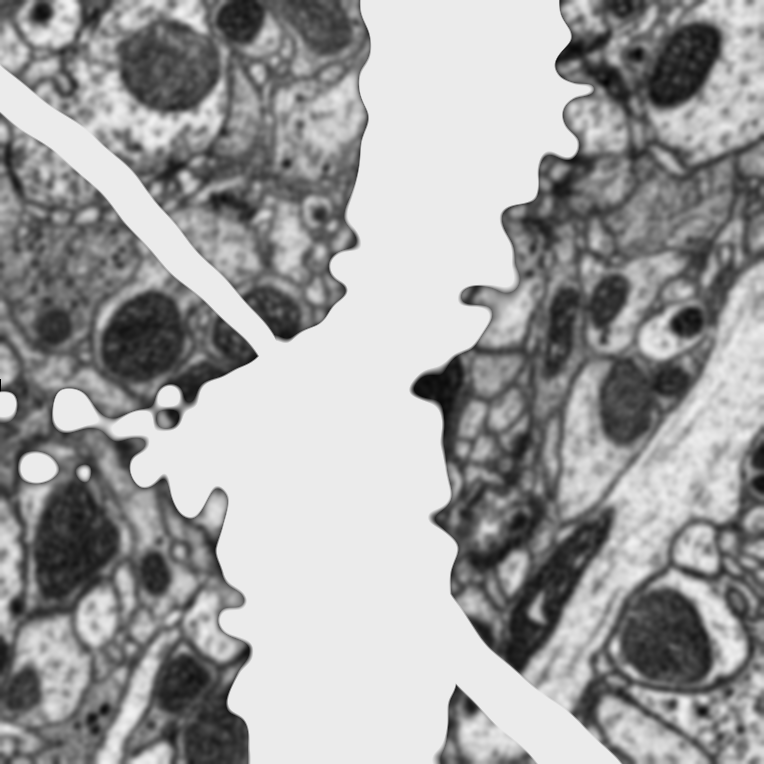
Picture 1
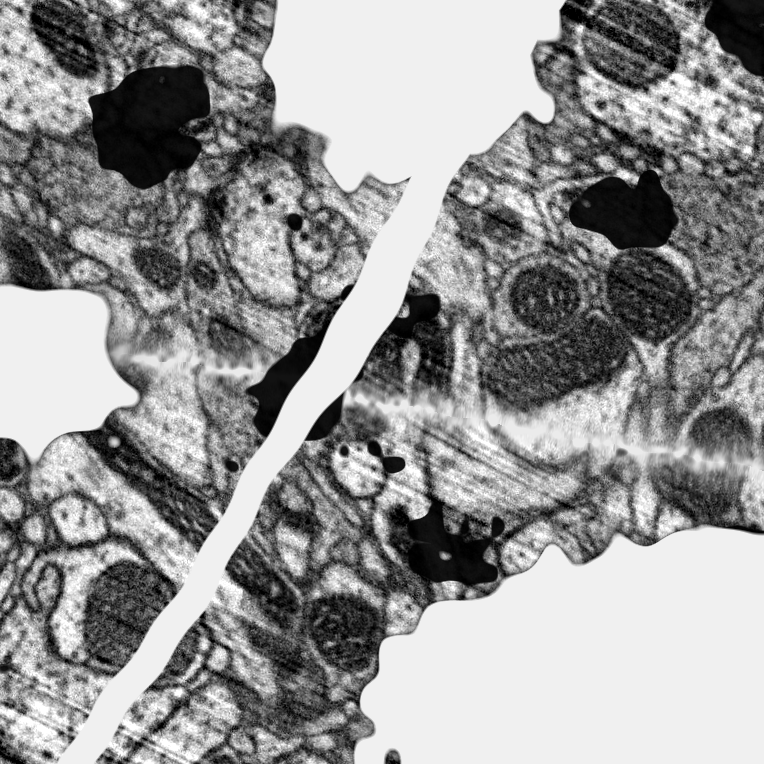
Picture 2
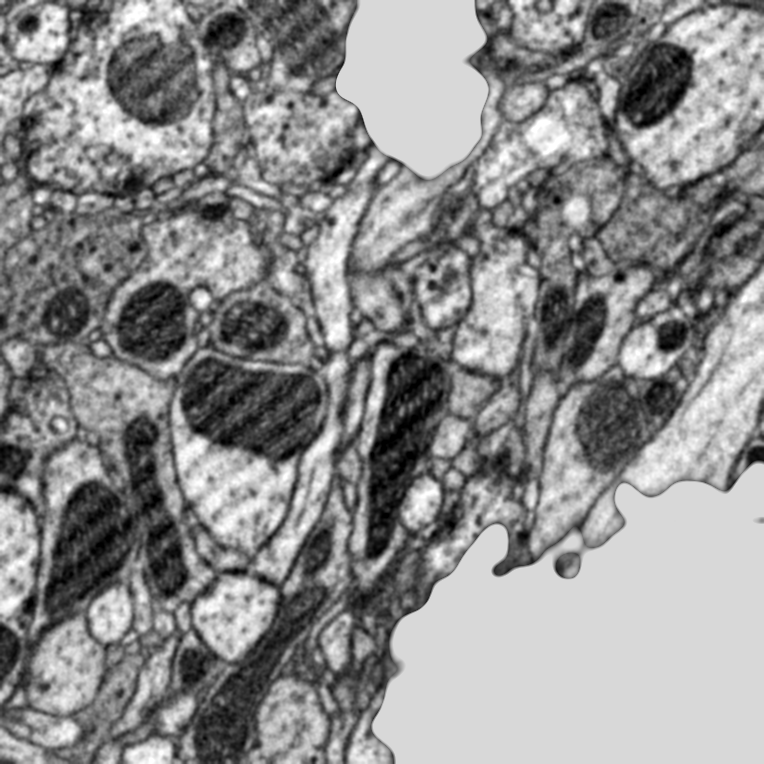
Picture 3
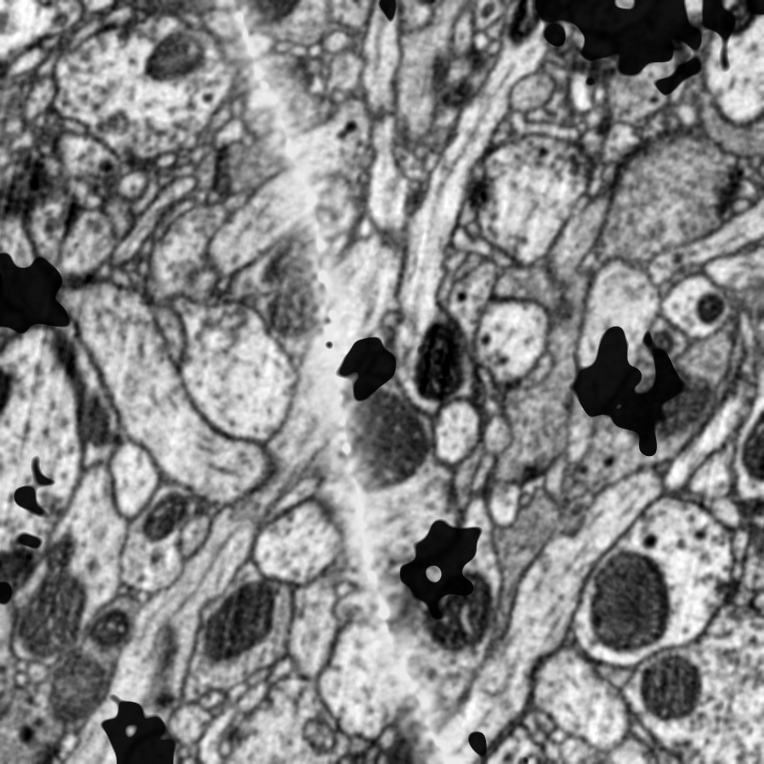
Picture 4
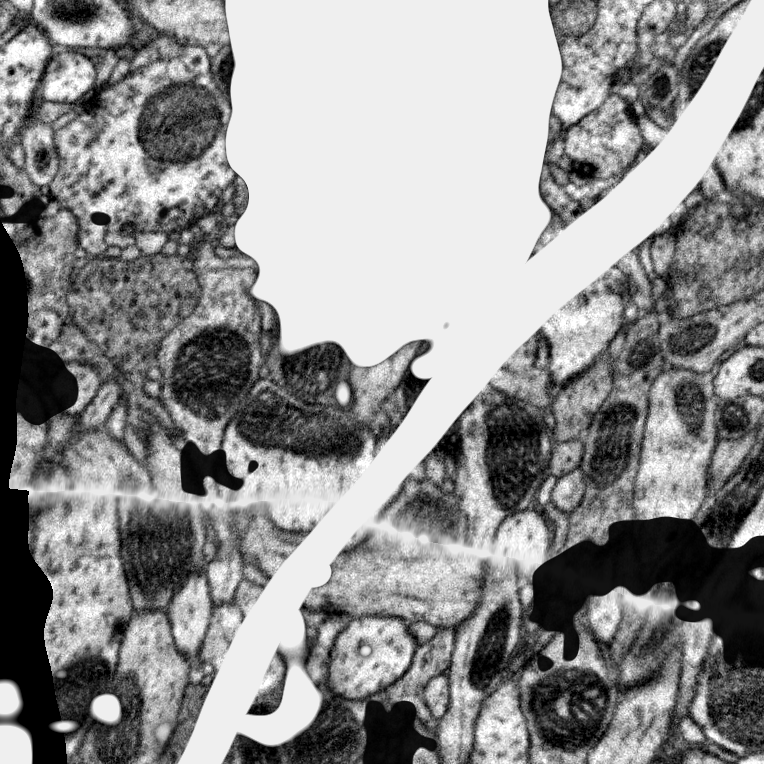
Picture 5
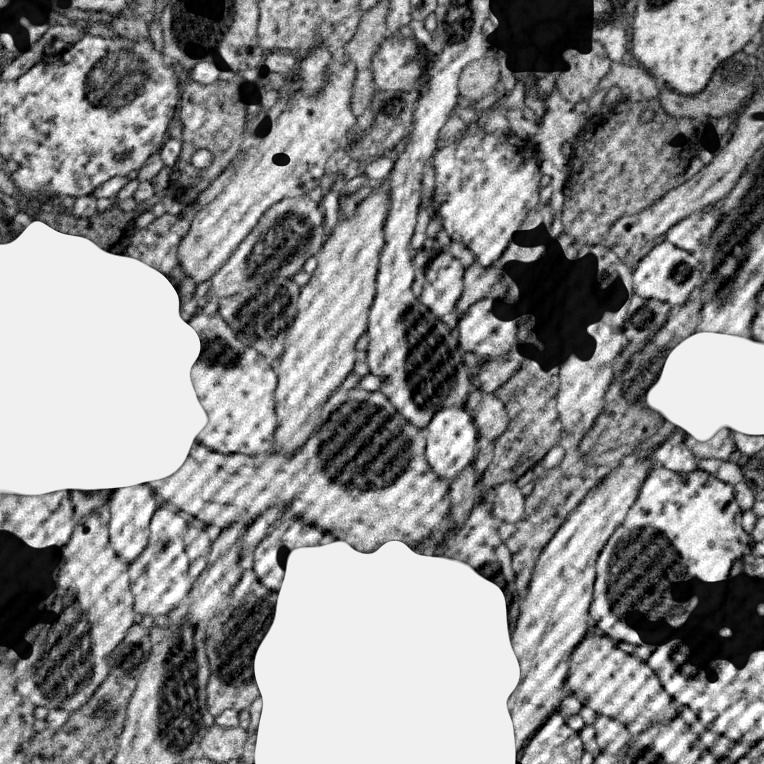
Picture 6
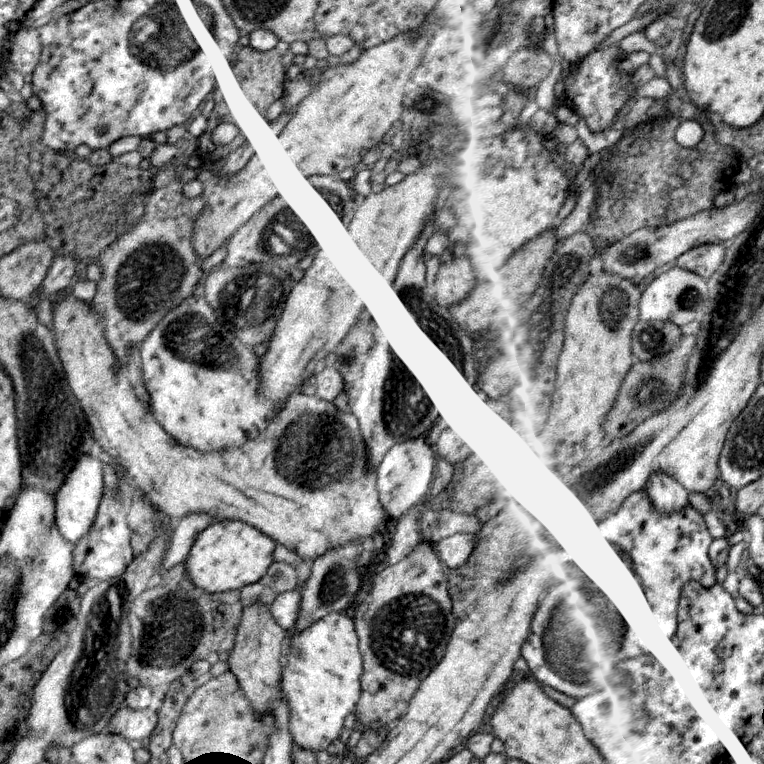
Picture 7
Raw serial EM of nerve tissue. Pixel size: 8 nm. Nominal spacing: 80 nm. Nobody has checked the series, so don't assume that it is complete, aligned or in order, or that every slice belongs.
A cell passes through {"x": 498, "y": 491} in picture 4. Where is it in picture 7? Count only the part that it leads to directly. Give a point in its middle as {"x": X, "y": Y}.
{"x": 452, "y": 552}

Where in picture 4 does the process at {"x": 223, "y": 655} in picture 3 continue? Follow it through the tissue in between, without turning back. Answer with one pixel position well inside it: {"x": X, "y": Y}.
{"x": 293, "y": 549}

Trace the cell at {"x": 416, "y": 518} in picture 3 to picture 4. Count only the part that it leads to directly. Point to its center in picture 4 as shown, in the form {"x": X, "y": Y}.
{"x": 457, "y": 426}

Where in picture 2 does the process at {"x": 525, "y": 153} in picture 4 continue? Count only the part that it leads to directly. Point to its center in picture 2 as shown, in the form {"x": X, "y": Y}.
{"x": 254, "y": 215}

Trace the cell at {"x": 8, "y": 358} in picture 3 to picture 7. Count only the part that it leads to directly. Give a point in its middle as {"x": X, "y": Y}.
{"x": 17, "y": 276}

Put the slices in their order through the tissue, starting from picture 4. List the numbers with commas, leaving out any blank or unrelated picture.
4, 6, 7, 5, 2, 1, 3

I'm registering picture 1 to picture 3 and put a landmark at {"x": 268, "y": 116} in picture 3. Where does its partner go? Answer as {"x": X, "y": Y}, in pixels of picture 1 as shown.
{"x": 285, "y": 102}

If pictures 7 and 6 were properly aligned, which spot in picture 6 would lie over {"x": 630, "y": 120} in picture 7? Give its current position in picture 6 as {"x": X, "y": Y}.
{"x": 589, "y": 110}

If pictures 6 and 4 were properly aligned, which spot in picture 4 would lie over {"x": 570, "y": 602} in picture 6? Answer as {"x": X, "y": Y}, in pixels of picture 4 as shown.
{"x": 552, "y": 619}

